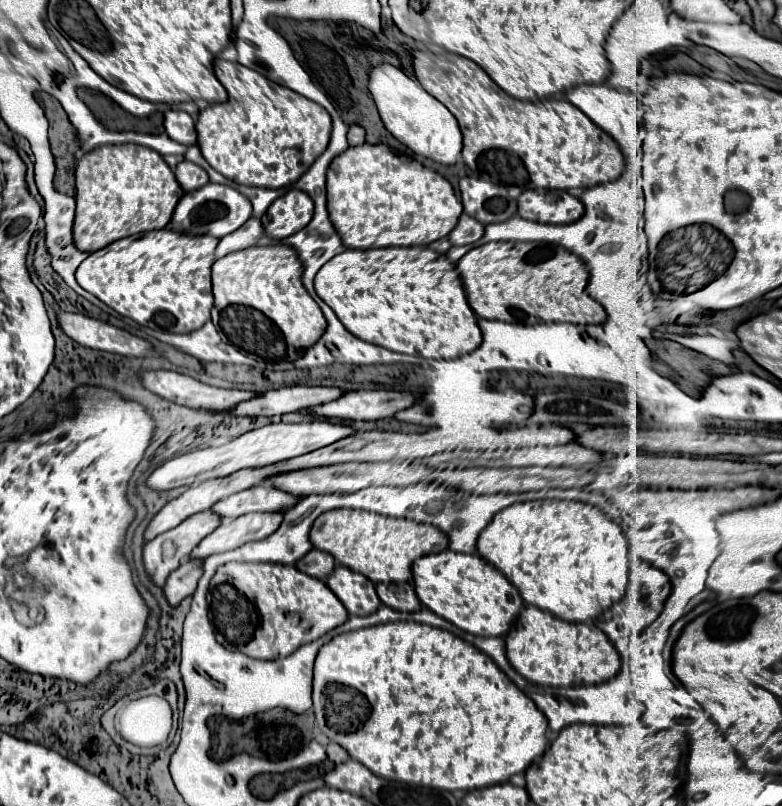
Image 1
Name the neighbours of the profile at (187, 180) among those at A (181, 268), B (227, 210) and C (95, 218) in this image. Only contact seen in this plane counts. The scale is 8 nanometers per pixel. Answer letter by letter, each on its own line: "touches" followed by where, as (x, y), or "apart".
A: apart
B: touches (196, 188)
C: touches (178, 182)

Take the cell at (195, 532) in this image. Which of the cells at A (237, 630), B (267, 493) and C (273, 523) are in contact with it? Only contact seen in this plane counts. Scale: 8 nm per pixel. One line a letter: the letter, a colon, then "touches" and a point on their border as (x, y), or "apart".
A: apart
B: touches (216, 514)
C: touches (205, 536)

